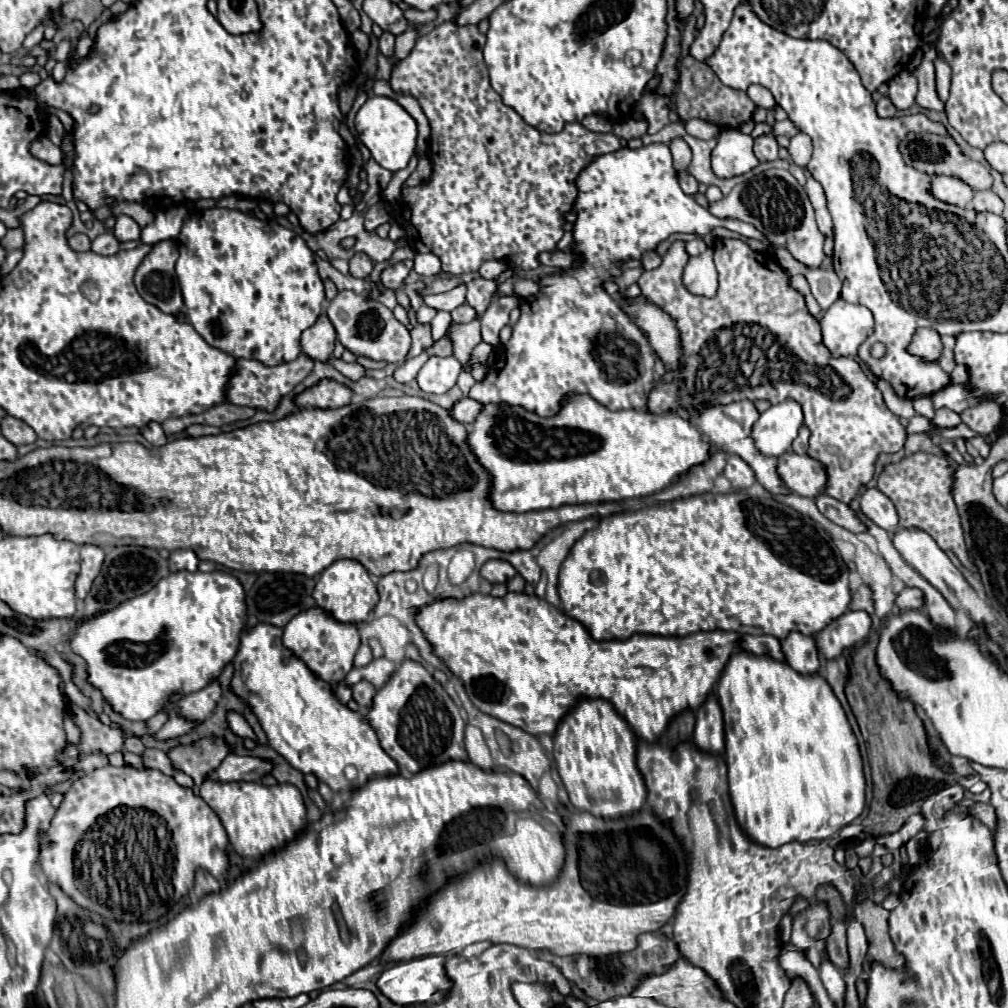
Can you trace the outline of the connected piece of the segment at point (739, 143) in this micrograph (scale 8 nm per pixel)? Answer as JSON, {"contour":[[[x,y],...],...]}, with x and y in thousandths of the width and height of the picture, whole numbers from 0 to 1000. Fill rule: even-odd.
{"contour":[[[716,129],[712,145],[706,149],[706,167],[714,177],[744,171],[754,161],[746,151],[746,135],[732,129]]]}

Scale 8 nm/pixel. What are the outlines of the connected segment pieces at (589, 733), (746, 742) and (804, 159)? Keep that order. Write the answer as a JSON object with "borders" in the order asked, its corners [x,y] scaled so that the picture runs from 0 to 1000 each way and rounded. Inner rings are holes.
{"borders":[[[[577,692],[550,726],[550,754],[565,796],[597,812],[613,812],[637,802],[641,780],[631,762],[631,730],[603,694]]],[[[732,645],[718,661],[710,688],[718,706],[726,800],[732,817],[748,835],[772,841],[782,835],[819,833],[855,808],[859,776],[851,734],[823,679],[813,669],[792,669],[780,657]]],[[[792,131],[790,135],[784,137],[784,145],[782,145],[782,151],[786,155],[786,161],[794,167],[800,167],[802,159],[804,159],[804,153],[806,153],[806,141],[800,133]]]]}

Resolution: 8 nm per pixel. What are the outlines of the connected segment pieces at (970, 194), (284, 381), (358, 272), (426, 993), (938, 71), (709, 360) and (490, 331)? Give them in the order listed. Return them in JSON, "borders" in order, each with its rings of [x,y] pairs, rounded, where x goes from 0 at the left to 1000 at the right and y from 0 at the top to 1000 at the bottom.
{"borders":[[[[931,175],[927,179],[925,192],[935,200],[942,200],[942,202],[960,206],[968,190],[966,190],[966,187],[962,187],[956,179],[948,177],[948,175]]],[[[298,349],[298,353],[290,359],[282,359],[282,361],[276,361],[276,363],[262,363],[260,359],[256,357],[244,357],[244,355],[236,355],[234,357],[234,367],[228,371],[228,377],[224,381],[224,399],[228,401],[234,401],[234,403],[248,403],[248,405],[258,405],[258,407],[266,407],[270,409],[276,399],[288,391],[294,381],[298,381],[308,369],[310,369],[310,363],[312,363],[312,357],[308,353],[304,353],[302,349]]],[[[355,250],[355,252],[351,252],[347,256],[347,272],[351,276],[365,276],[365,272],[369,270],[369,266],[371,266],[369,258],[363,252],[359,252],[359,250]]],[[[421,948],[421,950],[411,950],[411,952],[399,953],[397,956],[389,956],[375,970],[375,980],[391,996],[397,996],[397,998],[421,996],[429,990],[431,984],[444,984],[448,978],[448,972],[442,966],[440,954],[442,954],[442,948]]],[[[935,56],[927,62],[927,65],[929,89],[931,95],[933,95],[933,99],[935,99],[935,101],[938,101],[938,99],[940,99],[940,87],[942,87],[943,83],[944,69],[942,65],[940,65],[940,62],[938,62]]],[[[710,236],[708,260],[714,284],[708,296],[690,294],[681,288],[677,282],[681,260],[683,250],[679,248],[679,242],[671,240],[657,256],[657,262],[651,268],[639,270],[633,278],[641,300],[651,302],[671,319],[677,345],[677,365],[661,367],[661,371],[649,381],[643,391],[643,409],[661,411],[669,405],[677,405],[687,411],[698,403],[716,403],[732,397],[764,397],[766,401],[788,397],[796,403],[798,423],[804,427],[802,452],[819,462],[821,478],[817,490],[841,500],[867,472],[867,458],[871,450],[885,450],[897,444],[899,425],[877,401],[875,389],[865,377],[861,377],[847,355],[827,355],[823,351],[823,347],[815,341],[813,319],[802,310],[798,294],[784,284],[782,270],[776,268],[766,254],[746,248],[738,238]]],[[[496,294],[486,300],[484,308],[478,313],[478,337],[480,339],[488,343],[494,341],[494,329],[504,321],[504,312],[512,304],[514,304],[512,294]]]]}

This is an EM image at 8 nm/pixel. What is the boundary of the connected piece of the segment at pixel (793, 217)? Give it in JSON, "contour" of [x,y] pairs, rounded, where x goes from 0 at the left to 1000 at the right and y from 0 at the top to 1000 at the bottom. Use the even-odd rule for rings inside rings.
{"contour":[[[764,167],[744,177],[742,181],[730,183],[720,196],[704,200],[702,210],[712,216],[732,216],[736,220],[748,222],[752,228],[760,232],[764,242],[782,246],[786,254],[802,266],[812,266],[817,258],[817,232],[810,224],[808,208],[800,194],[800,188],[790,181],[790,177],[782,169]]]}

